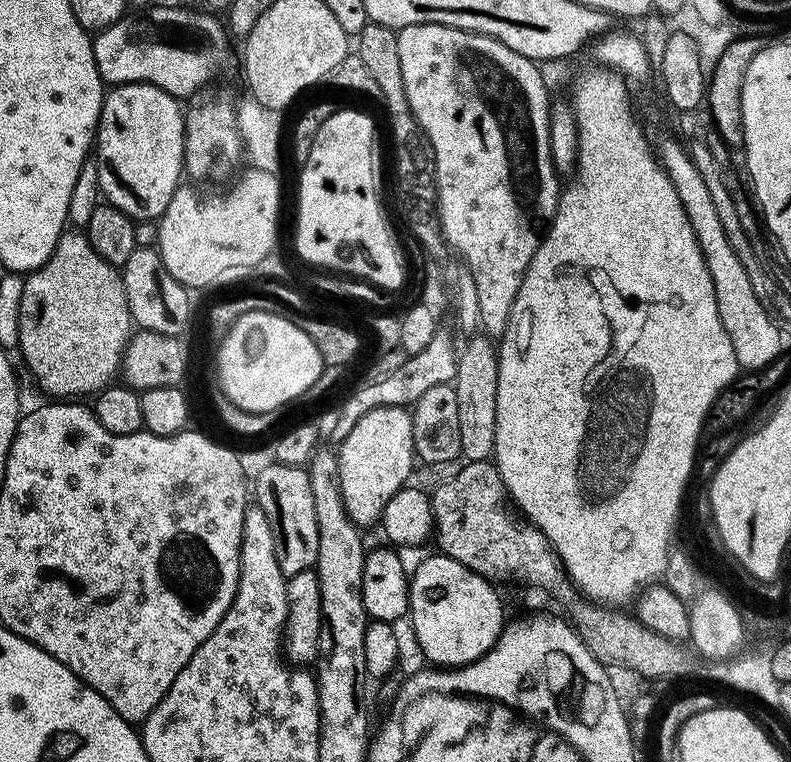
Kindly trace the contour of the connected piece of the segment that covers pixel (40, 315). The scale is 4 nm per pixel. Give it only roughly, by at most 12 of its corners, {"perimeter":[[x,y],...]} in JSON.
{"perimeter":[[68,230],[23,277],[18,352],[52,398],[113,383],[124,277]]}

